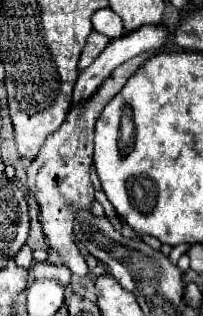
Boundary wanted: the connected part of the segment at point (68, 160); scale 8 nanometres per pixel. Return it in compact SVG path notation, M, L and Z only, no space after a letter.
M163 46L163 50L151 50L147 54L131 58L127 64L121 64L111 74L111 78L105 80L105 84L99 88L99 92L87 104L69 110L61 128L47 138L39 156L27 168L27 186L35 194L39 206L41 206L43 232L45 232L51 248L55 248L61 254L63 264L77 276L87 276L87 272L89 272L87 264L85 264L85 258L79 254L79 250L73 242L73 238L75 238L75 234L73 234L73 214L75 214L75 210L91 210L91 202L95 200L93 198L95 190L93 190L93 184L89 180L89 170L91 170L91 164L93 164L95 122L97 122L103 106L109 102L109 98L115 96L125 86L125 82L137 72L137 66L143 66L145 60L149 60L151 56L155 56L159 52L169 52L169 48Z

